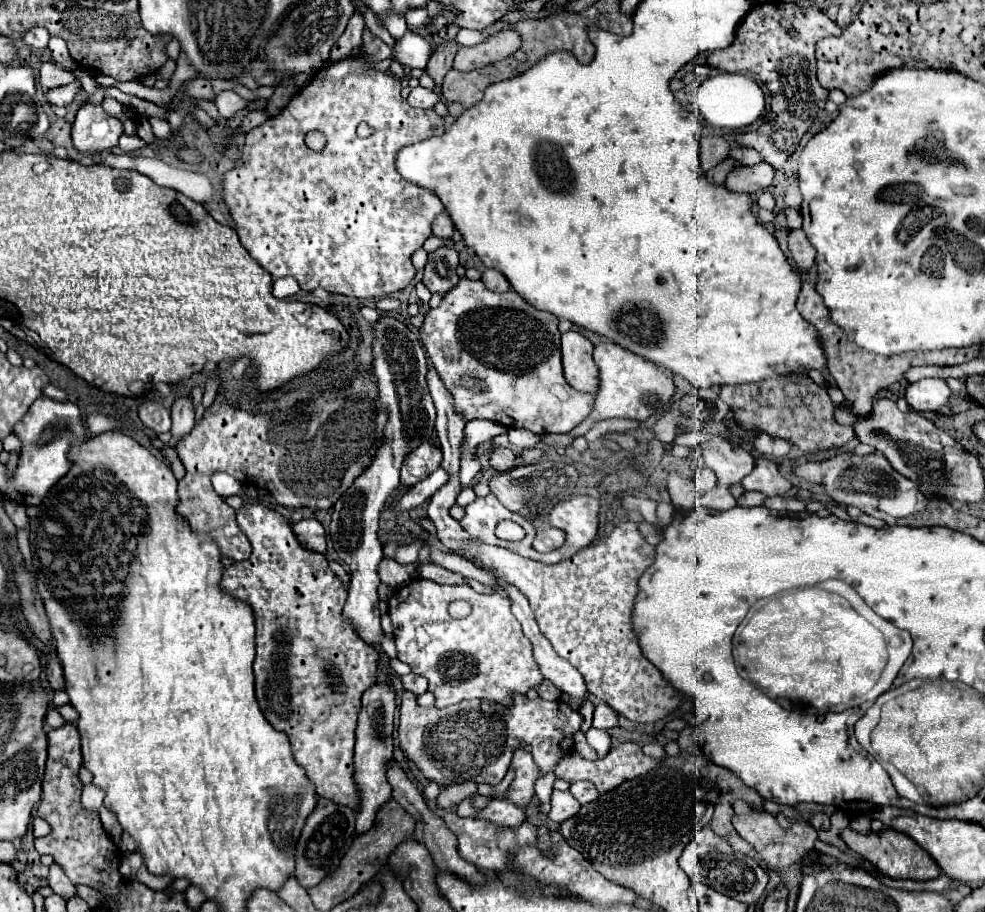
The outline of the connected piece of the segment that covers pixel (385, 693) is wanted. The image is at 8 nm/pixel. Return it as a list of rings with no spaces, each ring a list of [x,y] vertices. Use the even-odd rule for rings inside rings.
[[[373,684],[365,690],[361,700],[361,712],[357,720],[357,744],[355,744],[355,782],[361,792],[361,810],[357,812],[357,834],[367,832],[373,826],[377,810],[391,798],[391,786],[387,782],[387,762],[393,758],[393,740],[387,740],[393,732],[395,690],[389,684]]]

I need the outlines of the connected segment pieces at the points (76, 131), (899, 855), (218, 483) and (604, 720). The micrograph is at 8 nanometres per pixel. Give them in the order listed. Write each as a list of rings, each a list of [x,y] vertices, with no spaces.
[[[83,104],[73,122],[73,144],[79,152],[103,152],[117,146],[123,134],[119,118],[109,116],[101,104]]]
[[[845,828],[841,832],[841,838],[845,840],[845,844],[861,854],[863,858],[867,858],[869,862],[873,862],[885,876],[891,876],[891,878],[899,878],[899,880],[933,880],[939,876],[939,866],[935,864],[935,860],[913,840],[909,838],[907,834],[903,832],[897,832],[897,830],[891,830],[891,828],[885,828],[883,832],[869,832],[869,834],[861,834],[857,830],[851,830],[851,828]]]
[[[225,472],[213,474],[213,476],[211,476],[211,484],[213,484],[215,492],[217,492],[219,496],[223,496],[223,498],[225,498],[225,496],[233,496],[233,494],[237,494],[237,492],[241,490],[241,482],[235,480],[233,476],[225,474]]]
[[[601,702],[599,706],[595,706],[593,726],[595,728],[603,728],[603,730],[615,728],[615,726],[619,726],[619,714],[613,708],[609,708],[605,702]]]

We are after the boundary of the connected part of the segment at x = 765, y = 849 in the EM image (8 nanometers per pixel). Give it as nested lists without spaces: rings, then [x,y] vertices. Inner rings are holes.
[[[765,810],[747,814],[747,816],[733,816],[733,826],[743,840],[747,840],[755,846],[755,852],[759,852],[759,856],[761,856],[761,866],[765,866],[767,870],[787,868],[795,860],[803,858],[805,852],[813,850],[815,840],[817,840],[817,830],[809,822],[791,820],[789,828],[781,828],[777,822],[777,816],[769,814]]]

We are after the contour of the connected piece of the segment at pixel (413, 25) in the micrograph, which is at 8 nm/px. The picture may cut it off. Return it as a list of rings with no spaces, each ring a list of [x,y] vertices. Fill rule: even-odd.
[[[411,8],[411,10],[405,14],[405,18],[407,18],[407,26],[409,26],[411,30],[423,30],[423,26],[425,26],[427,20],[429,20],[425,8],[417,8],[417,10]]]

